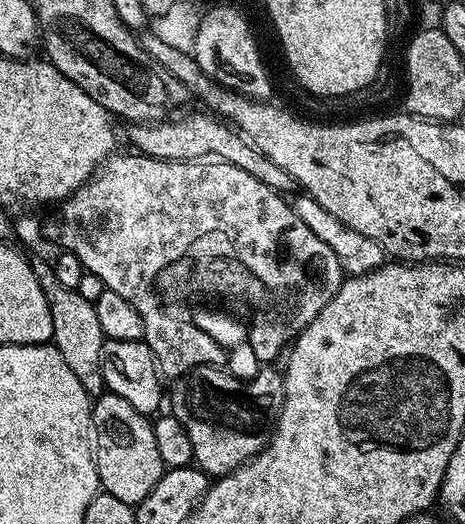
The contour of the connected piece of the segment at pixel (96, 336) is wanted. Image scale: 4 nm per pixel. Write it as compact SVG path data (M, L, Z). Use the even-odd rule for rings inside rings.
M32 261L32 270L46 295L46 303L50 307L50 323L54 323L51 344L66 359L66 367L78 375L78 383L86 387L88 396L95 399L105 392L104 376L100 366L100 356L102 355L102 343L106 340L102 331L102 323L98 323L98 311L95 304L82 299L78 289L62 287L58 283L58 277L54 275L52 265L49 262Z

